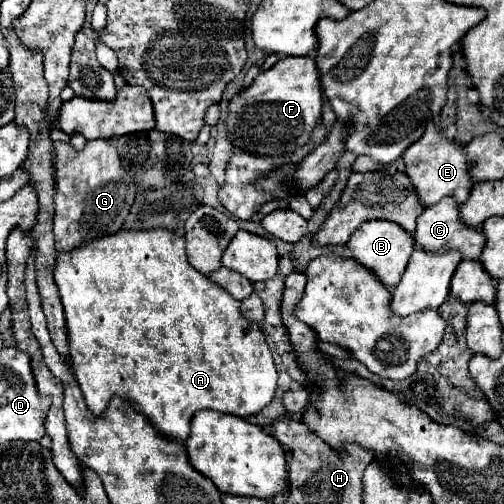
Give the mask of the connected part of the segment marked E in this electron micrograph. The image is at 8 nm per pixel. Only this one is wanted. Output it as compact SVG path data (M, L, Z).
M434 123L426 127L426 133L422 139L418 139L408 151L402 155L406 161L406 175L412 179L416 193L420 195L420 201L424 205L434 205L442 197L454 197L458 203L464 203L472 189L470 179L470 161L464 153L464 145L460 145L454 139L448 139L444 131L440 131Z

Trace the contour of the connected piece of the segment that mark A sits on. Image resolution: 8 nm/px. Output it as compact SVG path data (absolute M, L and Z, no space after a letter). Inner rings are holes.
M122 229L114 235L100 237L96 241L84 243L76 247L74 251L66 251L58 255L56 267L54 267L54 281L60 289L62 305L64 305L64 317L66 317L66 333L68 333L68 347L70 347L70 363L76 373L78 385L86 397L88 407L92 413L100 415L108 401L114 395L120 395L126 401L138 403L138 411L150 419L150 423L166 437L176 439L176 441L186 441L190 433L190 419L198 409L214 409L220 413L230 413L238 417L246 415L256 415L260 413L274 397L276 391L276 367L272 361L272 353L268 349L268 343L264 339L262 329L258 323L252 323L240 313L240 301L232 299L220 285L212 283L206 275L198 273L186 259L186 241L178 237L174 231L168 229Z

